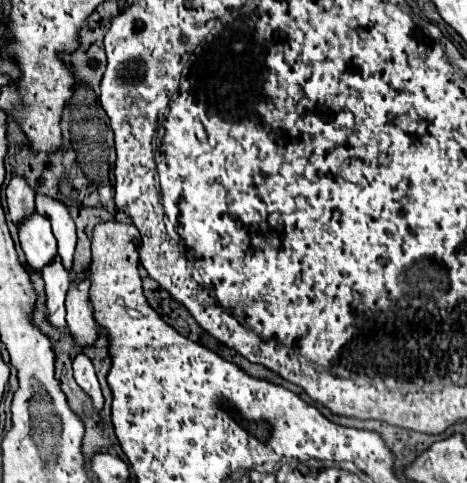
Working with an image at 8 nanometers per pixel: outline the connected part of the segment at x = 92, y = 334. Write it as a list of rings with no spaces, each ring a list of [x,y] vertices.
[[[84,280],[78,286],[70,286],[68,296],[66,296],[66,322],[68,322],[68,332],[76,344],[82,348],[94,346],[98,340],[98,324],[92,318],[92,306],[88,300],[88,288],[90,282]]]

